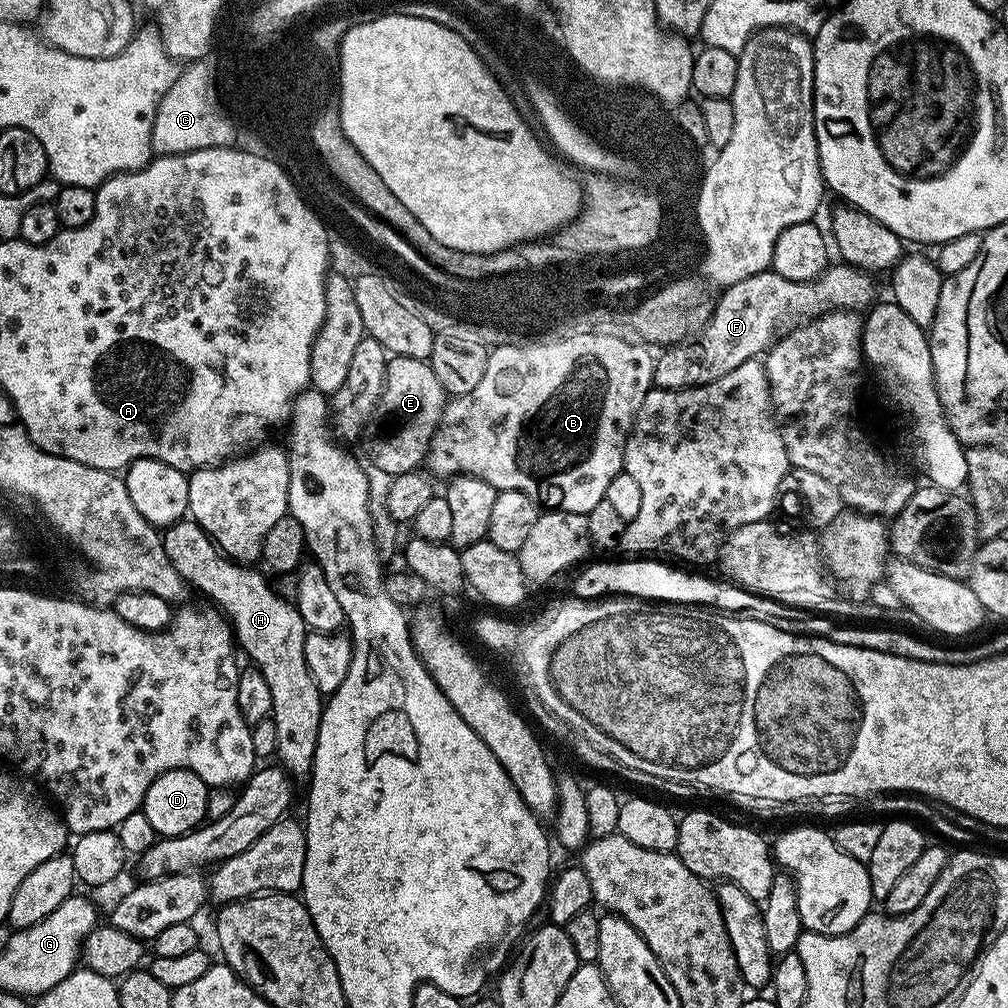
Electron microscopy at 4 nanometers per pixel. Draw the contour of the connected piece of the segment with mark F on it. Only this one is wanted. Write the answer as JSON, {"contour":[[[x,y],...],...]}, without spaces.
{"contour":[[[836,262],[825,268],[820,276],[806,282],[794,282],[769,270],[729,284],[721,291],[724,293],[701,336],[673,343],[663,349],[661,356],[655,357],[652,383],[666,390],[697,388],[730,374],[730,370],[738,370],[742,362],[763,357],[778,334],[789,326],[824,316],[827,312],[863,313],[877,303],[876,284],[872,280],[875,280],[873,273]]]}

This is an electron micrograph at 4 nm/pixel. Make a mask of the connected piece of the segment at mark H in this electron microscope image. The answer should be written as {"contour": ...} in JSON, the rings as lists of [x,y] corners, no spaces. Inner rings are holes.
{"contour":[[[185,518],[163,529],[164,549],[174,562],[178,574],[189,585],[194,584],[209,596],[211,603],[232,625],[235,643],[239,651],[253,660],[255,671],[266,678],[270,686],[274,730],[278,730],[275,759],[293,781],[307,781],[312,774],[312,759],[316,753],[320,716],[325,701],[322,693],[310,678],[306,666],[304,643],[308,632],[302,614],[291,599],[279,596],[272,584],[256,569],[244,562],[225,556],[208,533],[196,521]],[[241,648],[241,649],[240,649]]]}

